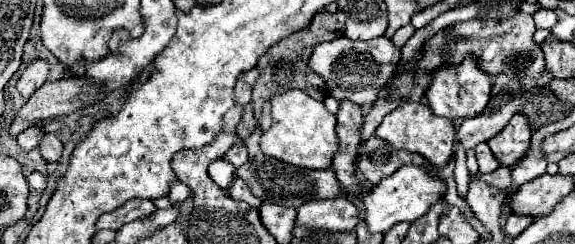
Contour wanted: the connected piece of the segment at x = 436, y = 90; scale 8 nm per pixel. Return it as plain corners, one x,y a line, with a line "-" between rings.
468,55
460,65
456,65
456,77
444,77
444,67
432,71
432,81
426,87
424,97
428,99
428,105
436,115
448,119
458,119
458,117
468,119
482,113
482,109
490,99
490,87
492,87
492,75
480,69
478,61
472,55

